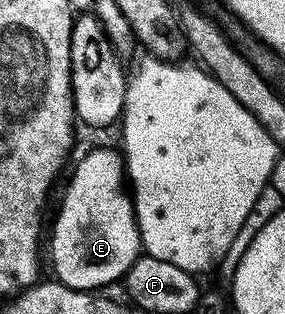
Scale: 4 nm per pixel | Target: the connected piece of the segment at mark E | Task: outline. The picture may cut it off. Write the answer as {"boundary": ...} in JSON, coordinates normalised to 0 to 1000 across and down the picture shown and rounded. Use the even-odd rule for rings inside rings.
{"boundary":[[[372,468],[316,481],[263,525],[260,548],[246,557],[246,586],[218,621],[204,688],[189,697],[189,752],[175,761],[175,825],[189,834],[186,885],[270,927],[330,933],[372,920],[358,914],[411,889],[418,898],[498,799],[484,694],[470,685],[470,637],[435,554],[435,506],[411,478],[400,481],[382,481]]]}

